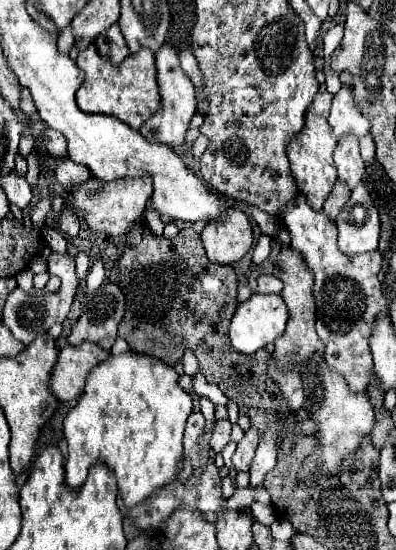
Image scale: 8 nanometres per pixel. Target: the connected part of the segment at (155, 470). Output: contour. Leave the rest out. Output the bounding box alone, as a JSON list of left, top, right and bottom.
[63,353,193,507]

